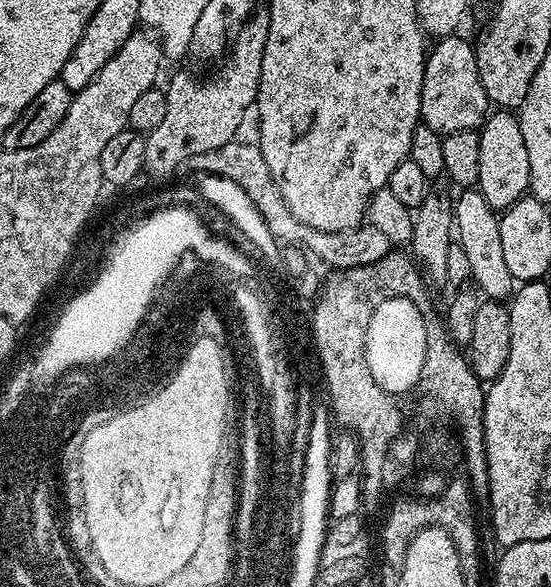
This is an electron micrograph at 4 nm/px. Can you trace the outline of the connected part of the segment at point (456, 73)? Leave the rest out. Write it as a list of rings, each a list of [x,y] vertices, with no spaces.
[[[455,33],[437,40],[429,48],[420,97],[420,123],[441,137],[452,133],[478,131],[485,124],[492,104],[484,93],[478,72],[478,52],[475,44]]]

